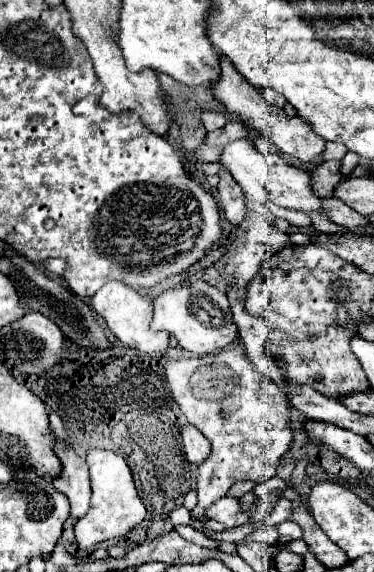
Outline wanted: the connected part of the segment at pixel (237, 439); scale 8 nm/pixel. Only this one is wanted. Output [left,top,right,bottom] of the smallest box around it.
[166,350,294,524]

